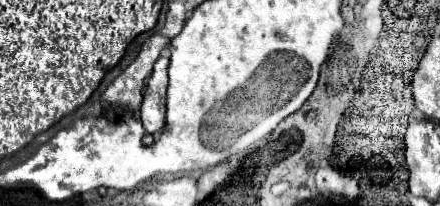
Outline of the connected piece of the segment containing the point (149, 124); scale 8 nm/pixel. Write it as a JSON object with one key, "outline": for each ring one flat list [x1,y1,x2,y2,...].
{"outline":[[161,55,155,63,155,69,149,77,143,105,141,105,141,123,147,133,159,133,165,125,165,101,167,101,167,67,169,67,169,57]]}

